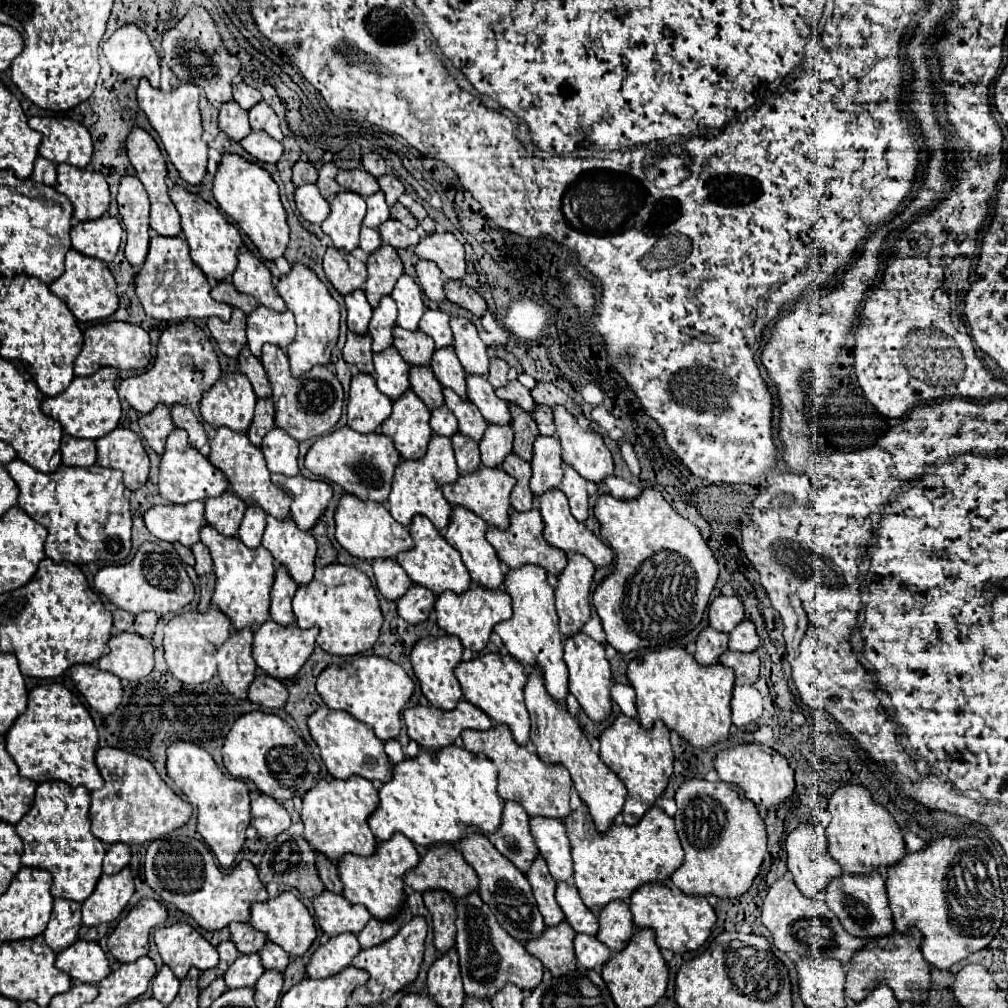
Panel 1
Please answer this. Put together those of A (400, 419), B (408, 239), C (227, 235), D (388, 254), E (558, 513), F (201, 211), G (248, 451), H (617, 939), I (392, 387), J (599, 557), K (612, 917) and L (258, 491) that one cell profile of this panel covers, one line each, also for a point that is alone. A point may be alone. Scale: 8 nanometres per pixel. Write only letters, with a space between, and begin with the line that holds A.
A
B
C F
D
E J
G L
H K
I

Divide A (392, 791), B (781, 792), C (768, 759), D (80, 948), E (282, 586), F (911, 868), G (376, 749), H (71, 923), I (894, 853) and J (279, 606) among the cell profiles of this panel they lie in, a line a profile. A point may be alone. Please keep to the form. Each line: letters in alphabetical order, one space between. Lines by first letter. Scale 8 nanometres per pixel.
A
B C
D
E J
F
G
H
I

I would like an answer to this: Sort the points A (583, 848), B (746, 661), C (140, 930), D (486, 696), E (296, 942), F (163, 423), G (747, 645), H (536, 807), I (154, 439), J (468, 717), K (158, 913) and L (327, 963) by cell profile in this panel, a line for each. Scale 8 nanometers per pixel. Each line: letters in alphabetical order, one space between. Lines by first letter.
A
B
C K
D
E
F I
G
H
J
L

